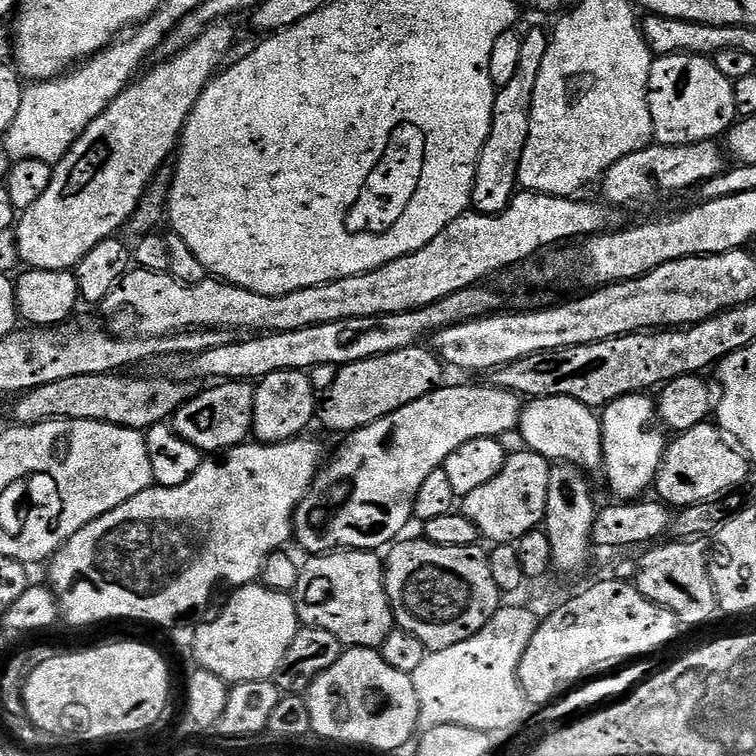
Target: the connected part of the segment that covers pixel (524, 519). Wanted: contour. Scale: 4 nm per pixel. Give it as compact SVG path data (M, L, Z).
M531 450L511 453L502 470L486 486L478 486L478 490L470 490L470 494L462 497L462 515L478 526L485 541L492 540L493 545L516 544L527 532L535 532L543 525L551 469L552 464L542 454Z

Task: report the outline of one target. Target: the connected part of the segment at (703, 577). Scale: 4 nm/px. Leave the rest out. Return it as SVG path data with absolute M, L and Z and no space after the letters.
M687 539L672 540L657 543L655 546L649 547L644 557L639 557L634 583L636 588L646 598L650 598L650 602L661 604L666 610L670 610L678 617L681 625L688 624L704 624L712 615L717 615L718 605L716 603L716 591L714 590L714 582L712 575L708 569L710 563L709 545L704 545L703 539Z

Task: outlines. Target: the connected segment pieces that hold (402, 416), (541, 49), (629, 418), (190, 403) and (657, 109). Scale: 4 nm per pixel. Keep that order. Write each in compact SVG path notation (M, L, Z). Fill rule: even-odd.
M488 382L448 387L433 388L422 398L370 422L365 428L357 428L345 439L348 441L337 450L336 457L329 464L327 461L321 467L308 493L304 495L304 501L296 507L294 540L305 548L305 553L387 549L393 541L405 535L404 527L413 523L412 511L422 482L426 482L427 476L434 474L434 470L443 468L446 458L450 458L458 446L466 446L466 442L474 442L478 438L498 438L519 429L522 400L516 393Z
M532 28L521 37L521 57L518 58L517 73L506 86L497 91L490 134L479 155L475 170L474 190L471 192L471 207L480 213L492 215L509 207L519 185L522 151L530 134L530 118L535 83L542 68L550 36L540 28Z
M637 394L615 399L600 414L603 426L604 474L611 490L621 501L643 497L656 483L660 463L664 460L666 432L658 423L658 404L651 395Z
M220 382L205 388L208 389L189 398L176 412L174 427L178 435L202 454L223 454L228 448L249 439L256 418L256 390L248 382Z
M676 52L673 56L657 56L653 59L648 79L648 105L652 119L652 135L658 144L697 144L703 140L723 137L738 120L734 106L733 81L718 70L715 59L694 56L691 52Z

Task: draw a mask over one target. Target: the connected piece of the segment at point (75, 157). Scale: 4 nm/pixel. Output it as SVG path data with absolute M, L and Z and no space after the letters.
M228 22L210 25L198 39L192 41L188 47L181 48L165 64L150 69L148 73L145 71L139 78L133 79L124 92L118 94L114 102L110 102L107 110L94 118L90 126L86 126L78 142L74 142L72 149L53 167L52 181L46 194L42 194L42 198L38 198L34 206L19 213L14 231L19 244L21 265L63 272L75 269L82 262L82 258L86 258L86 254L90 254L90 250L98 246L98 242L115 237L119 233L116 231L127 225L156 173L167 165L164 163L167 162L168 155L170 160L177 151L192 107L198 102L212 77L221 71L222 65L229 59L228 51L236 40L236 32L230 25Z

